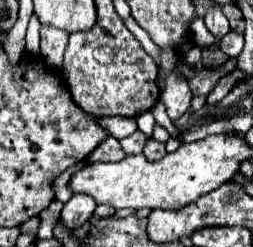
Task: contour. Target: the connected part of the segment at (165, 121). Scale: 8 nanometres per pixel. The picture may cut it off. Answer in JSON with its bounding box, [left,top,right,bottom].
[152,101,176,137]

